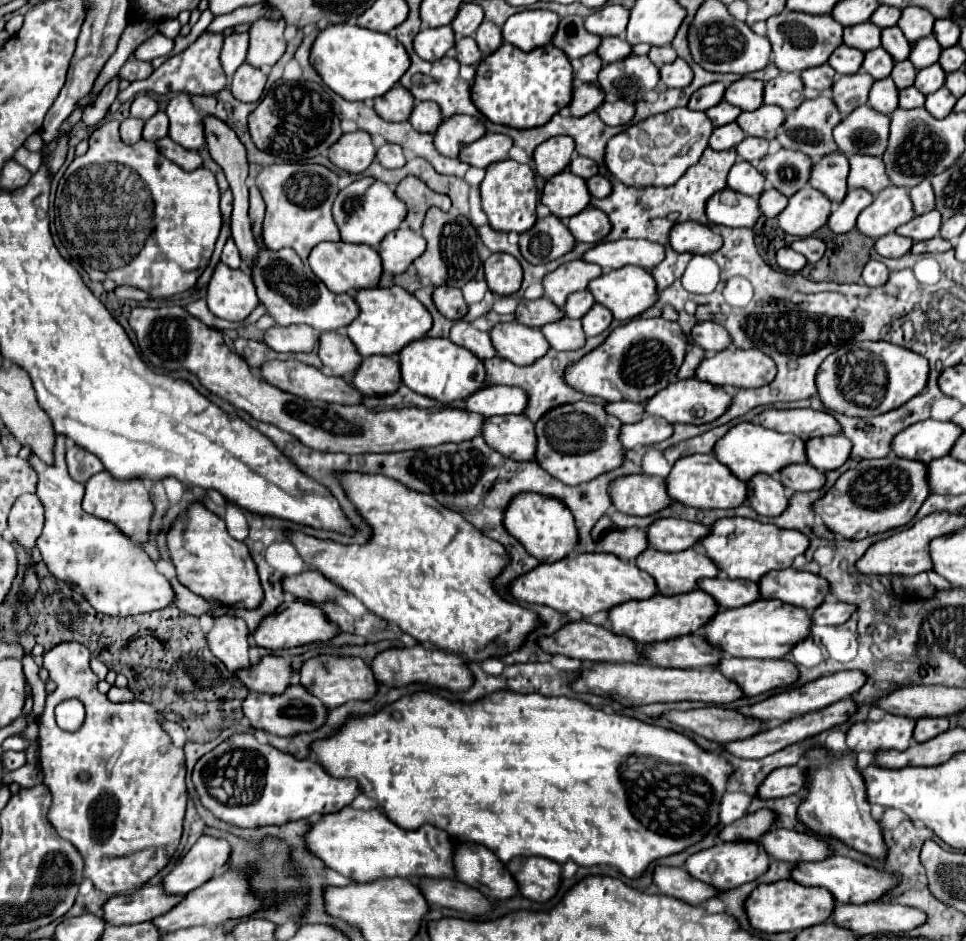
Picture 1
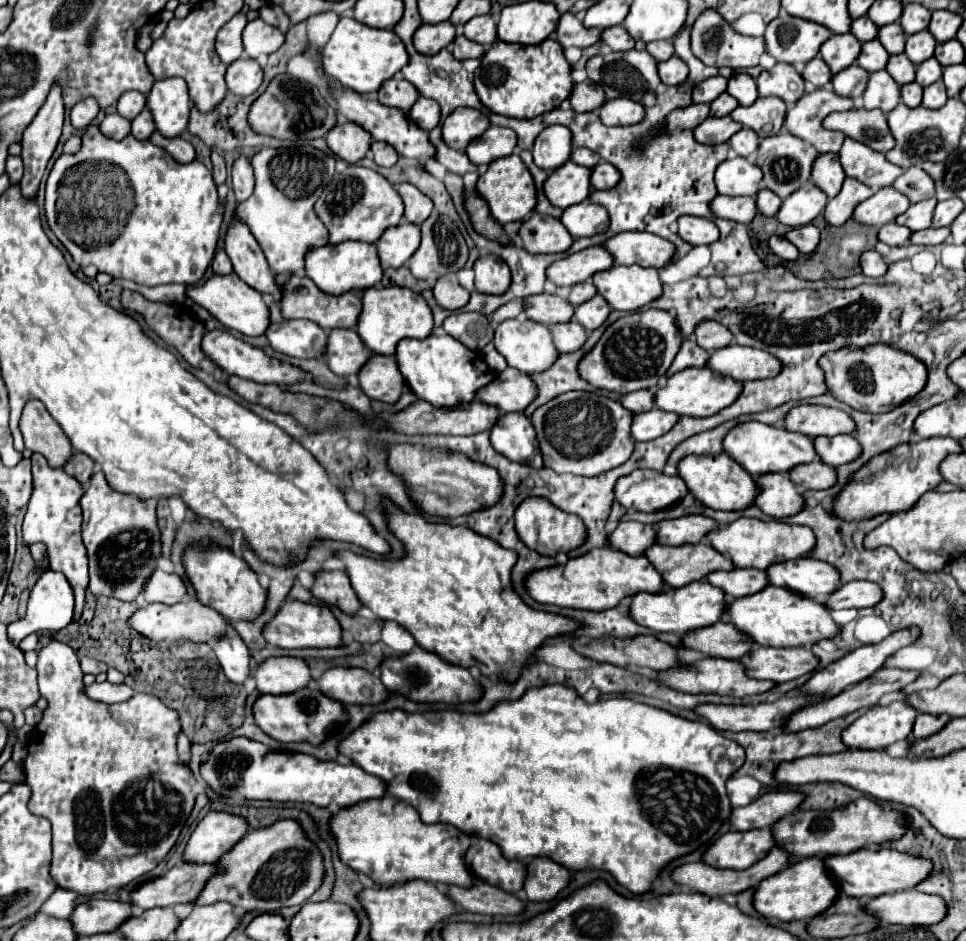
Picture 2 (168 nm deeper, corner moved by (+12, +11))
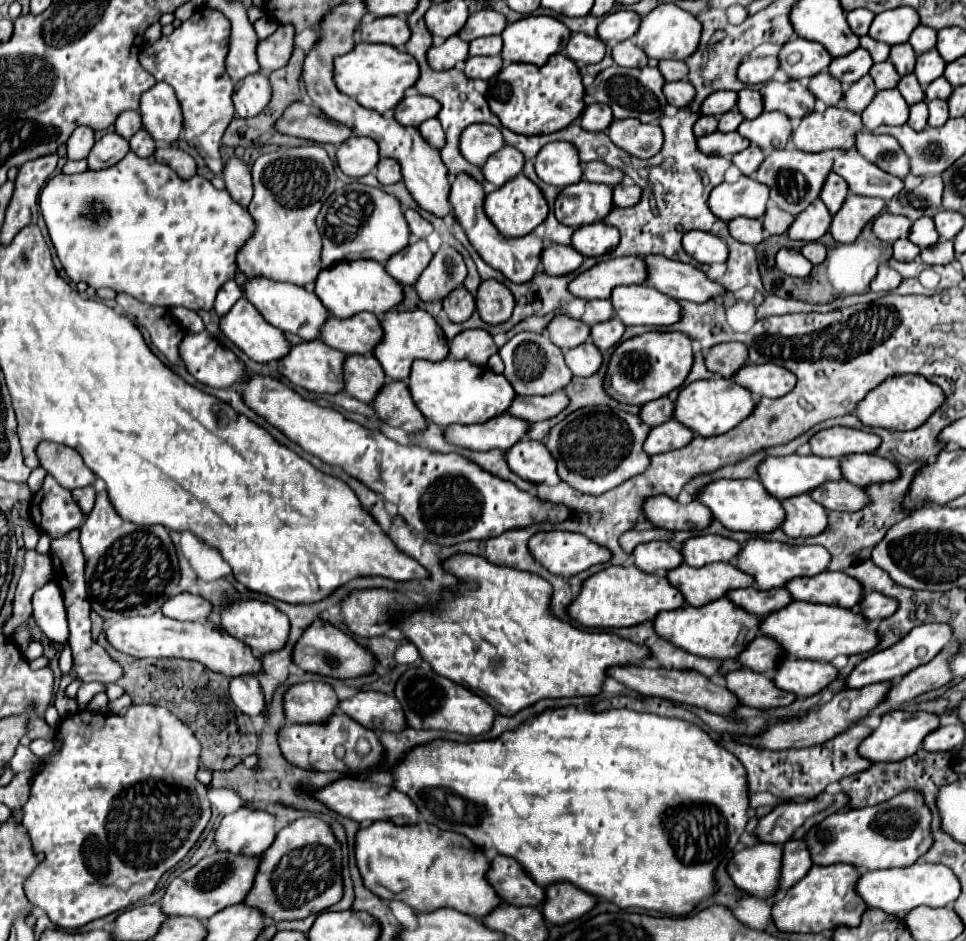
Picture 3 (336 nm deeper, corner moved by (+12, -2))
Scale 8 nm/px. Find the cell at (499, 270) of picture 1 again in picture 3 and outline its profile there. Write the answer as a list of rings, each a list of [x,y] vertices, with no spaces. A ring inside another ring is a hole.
[[[495,280],[481,282],[477,290],[477,314],[487,324],[501,324],[507,322],[513,314],[515,298],[507,286]]]

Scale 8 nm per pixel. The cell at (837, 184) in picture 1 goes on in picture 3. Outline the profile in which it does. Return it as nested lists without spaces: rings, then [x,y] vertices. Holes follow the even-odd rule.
[[[831,172],[821,190],[821,200],[831,214],[837,214],[847,198],[847,192],[849,192],[847,182],[843,182],[843,178],[839,178],[835,172]]]

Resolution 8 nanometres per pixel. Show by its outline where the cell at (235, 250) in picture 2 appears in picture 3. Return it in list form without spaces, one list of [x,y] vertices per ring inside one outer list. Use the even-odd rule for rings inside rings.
[[[255,278],[255,282],[245,282],[245,298],[261,312],[261,316],[277,326],[283,332],[291,332],[301,340],[317,340],[321,336],[321,328],[329,318],[327,308],[323,302],[309,294],[305,288],[299,288],[289,282],[273,282],[267,278]]]

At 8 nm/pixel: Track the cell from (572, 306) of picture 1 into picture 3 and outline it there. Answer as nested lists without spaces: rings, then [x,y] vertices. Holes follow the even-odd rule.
[[[589,300],[589,302],[585,304],[585,314],[583,314],[581,320],[583,320],[587,326],[595,326],[595,324],[599,324],[599,322],[611,320],[613,316],[615,316],[615,312],[613,312],[611,300]]]

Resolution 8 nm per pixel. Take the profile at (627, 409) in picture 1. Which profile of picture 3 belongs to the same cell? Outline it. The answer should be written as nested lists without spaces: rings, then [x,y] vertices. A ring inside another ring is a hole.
[[[663,396],[663,398],[657,398],[655,402],[647,402],[641,408],[639,416],[641,416],[641,420],[645,424],[649,424],[653,428],[653,426],[659,426],[659,424],[671,420],[673,418],[673,410],[675,410],[675,404],[667,396]]]

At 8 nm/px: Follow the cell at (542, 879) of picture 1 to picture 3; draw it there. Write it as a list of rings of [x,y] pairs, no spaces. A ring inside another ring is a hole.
[[[567,882],[547,886],[545,894],[547,896],[541,912],[549,924],[567,924],[571,920],[577,920],[583,914],[591,912],[597,904],[595,896],[583,890],[575,890],[575,886],[567,886]]]

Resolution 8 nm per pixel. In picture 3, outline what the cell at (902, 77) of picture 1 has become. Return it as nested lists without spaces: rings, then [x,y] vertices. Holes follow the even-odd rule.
[[[907,74],[907,76],[903,76],[897,88],[899,88],[899,92],[903,94],[903,98],[907,100],[909,106],[913,106],[913,104],[925,100],[925,90],[923,90],[921,84],[917,82],[915,74]]]

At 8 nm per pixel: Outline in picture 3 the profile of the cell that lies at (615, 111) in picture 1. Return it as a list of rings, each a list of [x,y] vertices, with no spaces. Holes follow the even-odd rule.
[[[637,118],[615,120],[609,128],[609,138],[615,146],[635,158],[647,160],[663,148],[663,130],[657,122],[639,122]]]

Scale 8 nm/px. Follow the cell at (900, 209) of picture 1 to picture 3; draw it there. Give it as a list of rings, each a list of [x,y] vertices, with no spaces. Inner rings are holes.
[[[881,214],[873,222],[873,232],[883,242],[895,242],[899,238],[907,238],[911,230],[911,220],[895,214]]]

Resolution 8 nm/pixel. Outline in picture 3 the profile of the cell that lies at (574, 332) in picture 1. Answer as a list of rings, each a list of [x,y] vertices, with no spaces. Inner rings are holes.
[[[585,342],[585,346],[577,346],[573,350],[567,350],[565,362],[575,376],[587,378],[587,376],[593,376],[601,368],[603,354],[599,352],[599,348],[593,342]]]

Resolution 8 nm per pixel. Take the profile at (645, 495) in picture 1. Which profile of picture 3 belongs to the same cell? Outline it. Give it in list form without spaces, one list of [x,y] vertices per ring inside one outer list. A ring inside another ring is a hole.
[[[655,496],[645,502],[645,518],[657,526],[671,532],[677,530],[705,530],[713,522],[711,510],[693,500],[691,504],[679,504],[667,496]]]

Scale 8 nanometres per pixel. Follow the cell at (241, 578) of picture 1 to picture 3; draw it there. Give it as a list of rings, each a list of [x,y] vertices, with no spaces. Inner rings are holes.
[[[253,600],[251,602],[233,602],[223,608],[221,622],[223,622],[223,628],[231,636],[245,642],[253,650],[253,654],[277,652],[287,644],[287,638],[289,638],[289,618],[269,602],[253,602]]]

